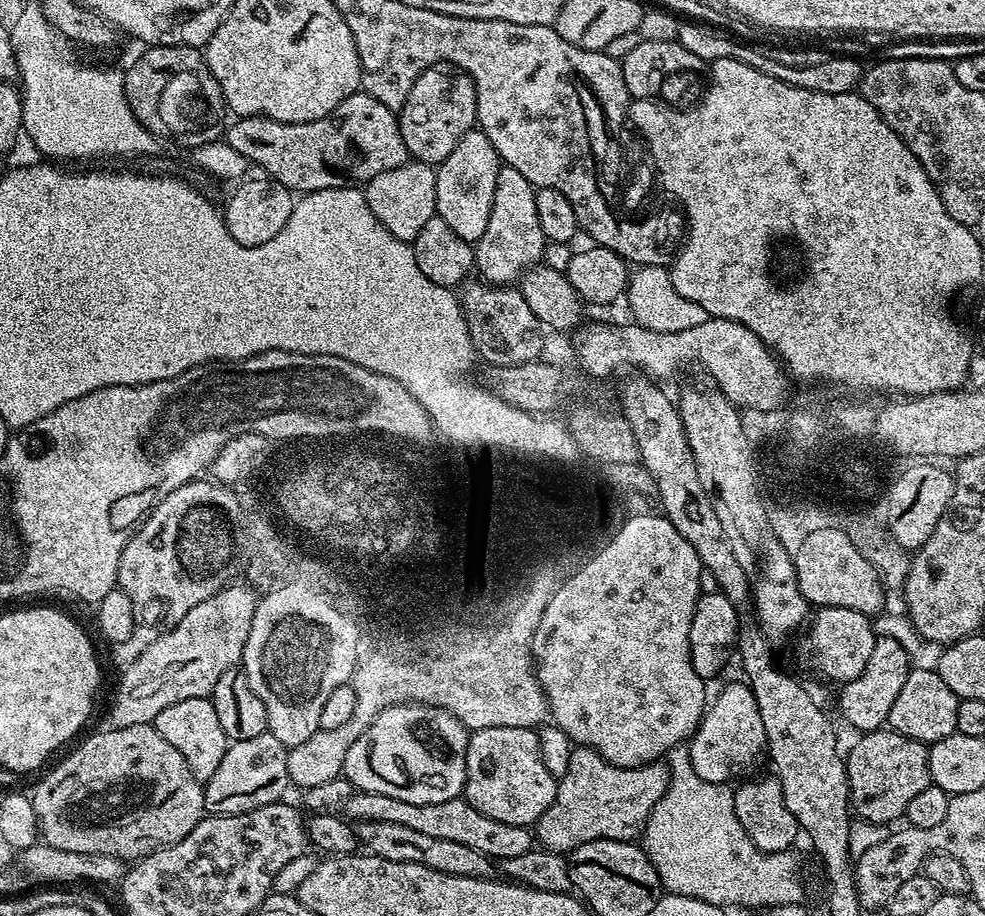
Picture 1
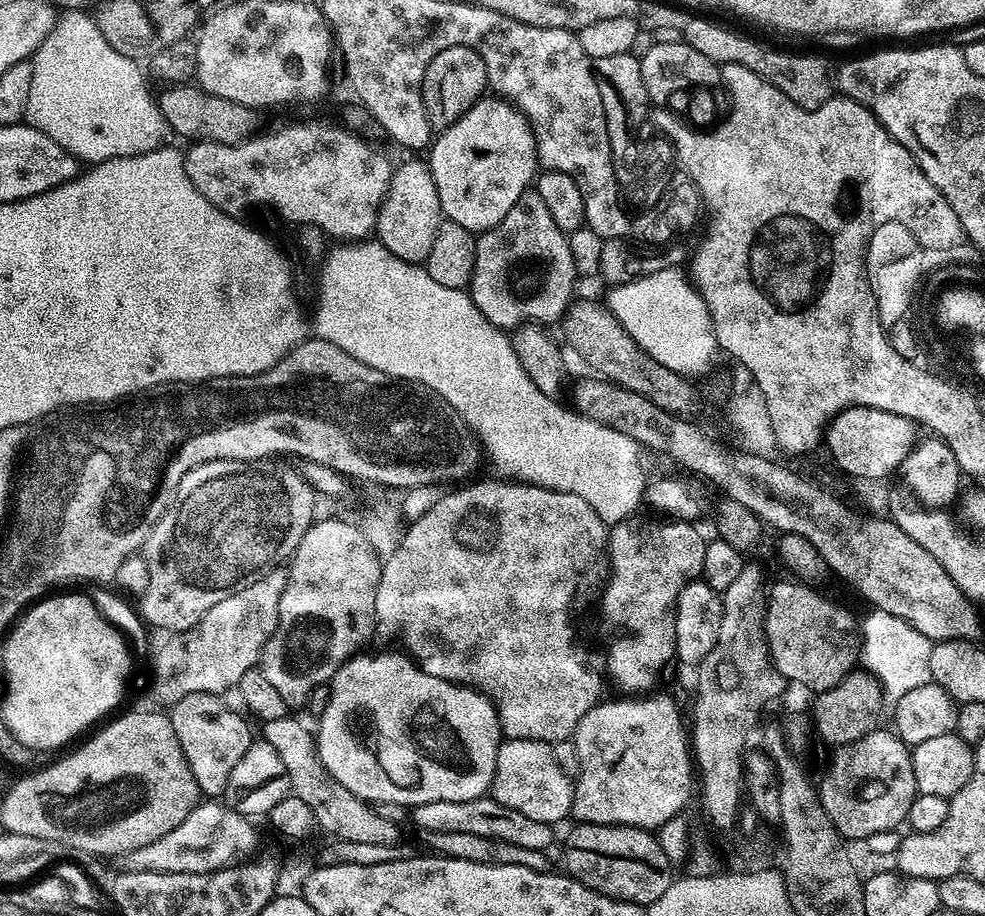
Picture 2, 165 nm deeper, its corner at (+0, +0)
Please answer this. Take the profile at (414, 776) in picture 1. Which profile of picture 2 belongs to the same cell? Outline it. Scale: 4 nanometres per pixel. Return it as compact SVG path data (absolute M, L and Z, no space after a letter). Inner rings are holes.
M399 651L396 652L382 652L378 656L357 654L340 665L339 670L333 674L328 704L319 713L320 729L317 727L314 732L316 749L322 758L322 766L326 766L329 774L338 782L342 782L342 786L346 786L350 794L369 802L398 802L405 806L415 806L422 802L466 802L485 795L492 786L494 766L502 743L500 719L495 704L474 688L467 688L464 684L455 684L442 678L434 678L434 674L426 674L415 660Z

